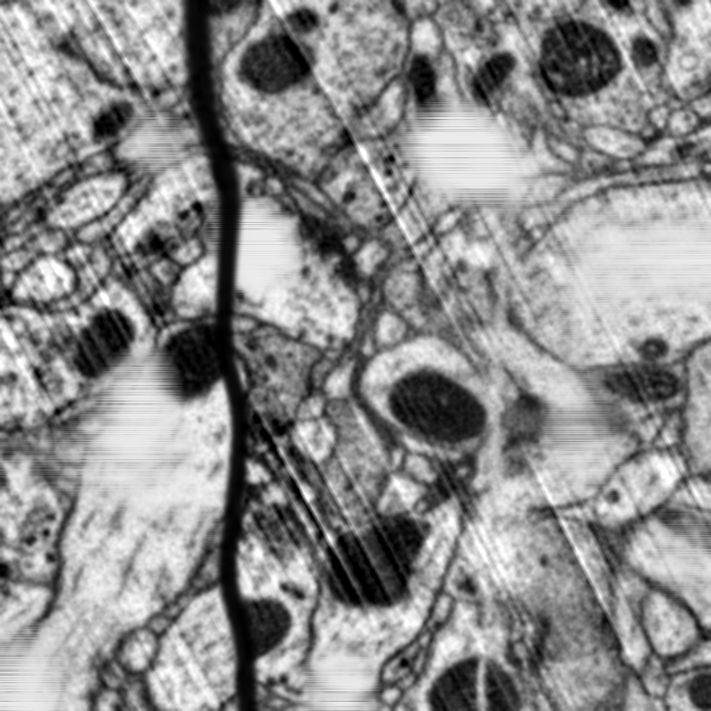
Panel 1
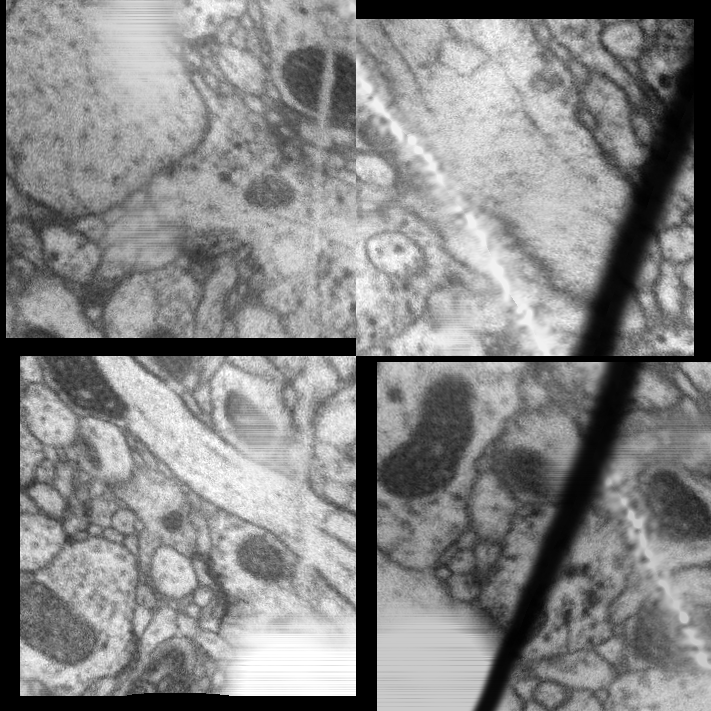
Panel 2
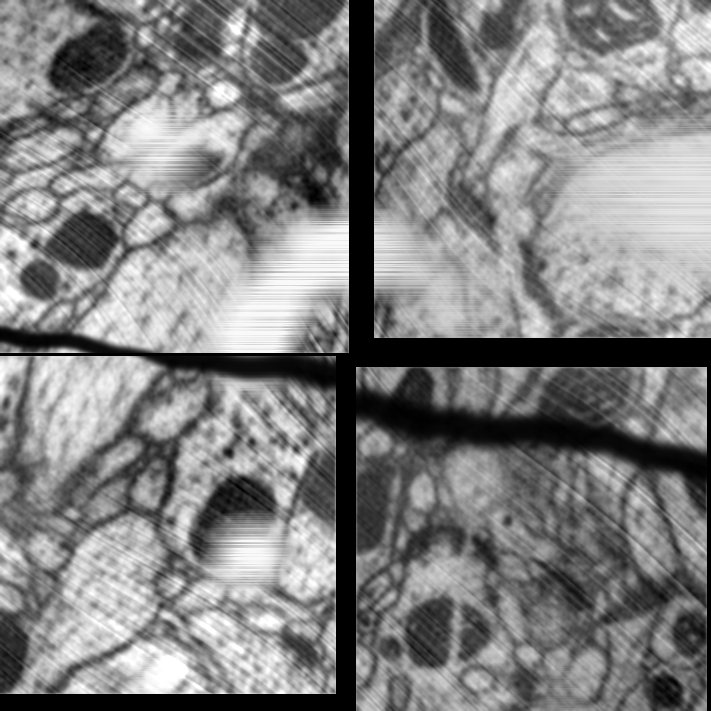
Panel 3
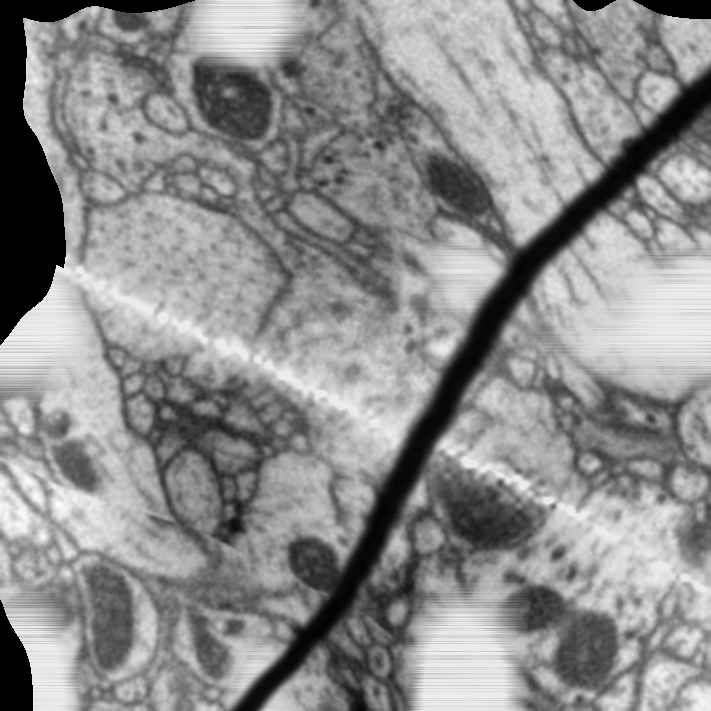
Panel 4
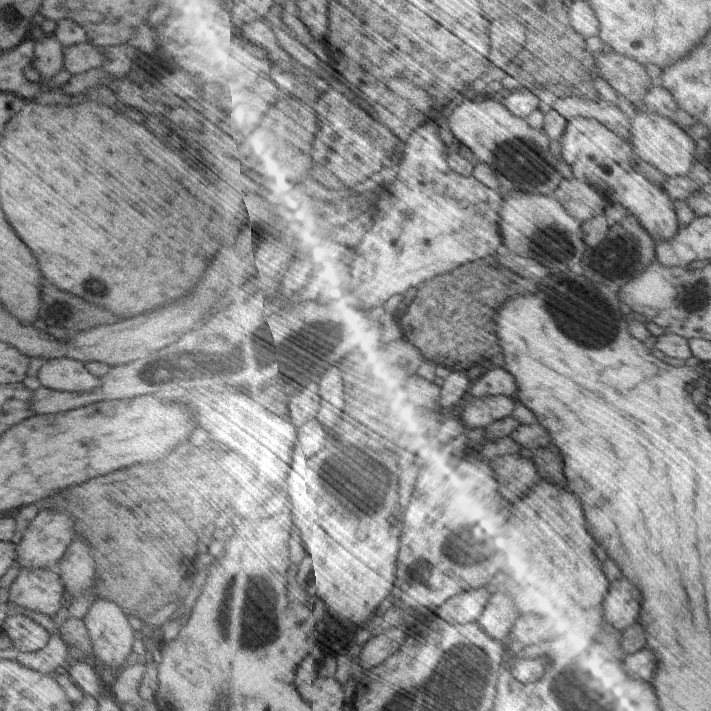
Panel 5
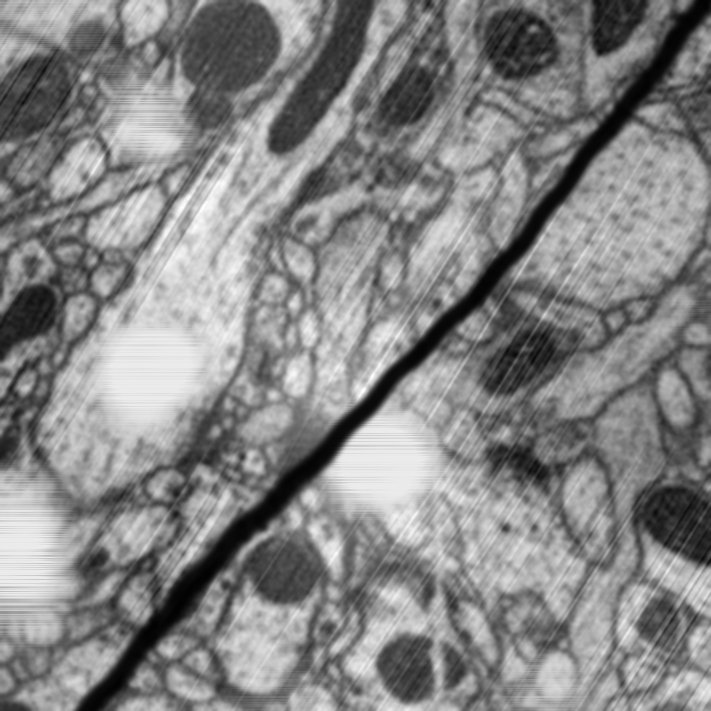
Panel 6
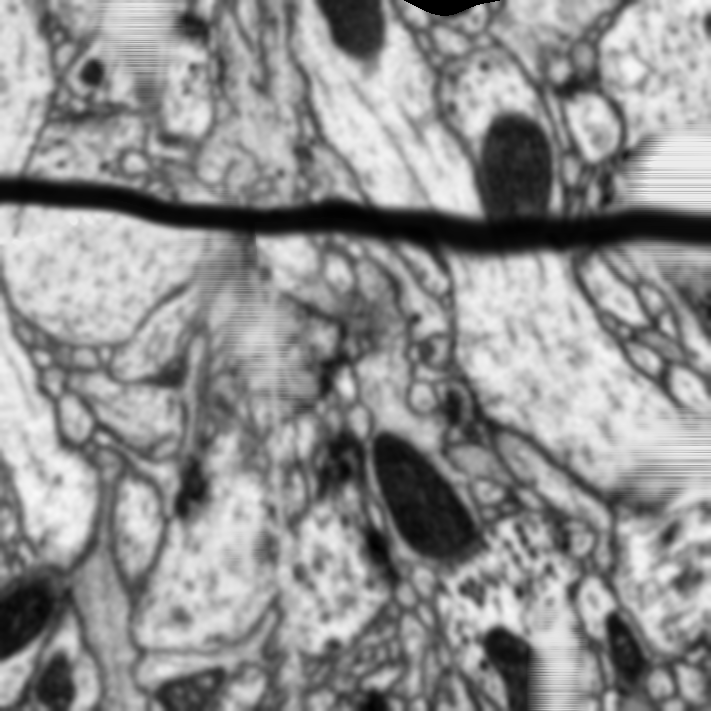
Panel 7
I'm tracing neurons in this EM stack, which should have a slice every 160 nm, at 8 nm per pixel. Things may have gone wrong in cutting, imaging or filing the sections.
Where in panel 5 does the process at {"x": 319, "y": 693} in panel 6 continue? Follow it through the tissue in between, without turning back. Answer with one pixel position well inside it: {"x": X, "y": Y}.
{"x": 321, "y": 705}

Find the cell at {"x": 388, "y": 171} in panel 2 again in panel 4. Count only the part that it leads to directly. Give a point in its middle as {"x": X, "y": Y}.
{"x": 448, "y": 229}

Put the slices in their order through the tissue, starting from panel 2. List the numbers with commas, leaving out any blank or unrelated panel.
2, 4, 7, 6, 3, 1, 5

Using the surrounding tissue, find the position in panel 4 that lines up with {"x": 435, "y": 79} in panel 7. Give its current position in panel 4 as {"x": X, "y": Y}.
{"x": 517, "y": 43}

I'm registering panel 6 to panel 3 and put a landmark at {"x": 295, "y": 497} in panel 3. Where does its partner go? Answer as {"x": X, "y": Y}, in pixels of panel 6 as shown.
{"x": 250, "y": 555}

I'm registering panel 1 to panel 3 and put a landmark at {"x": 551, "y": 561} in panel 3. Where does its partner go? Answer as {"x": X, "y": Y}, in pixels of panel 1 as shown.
{"x": 563, "y": 623}

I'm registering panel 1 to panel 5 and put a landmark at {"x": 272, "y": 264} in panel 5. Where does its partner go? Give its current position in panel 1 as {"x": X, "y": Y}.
{"x": 455, "y": 313}

